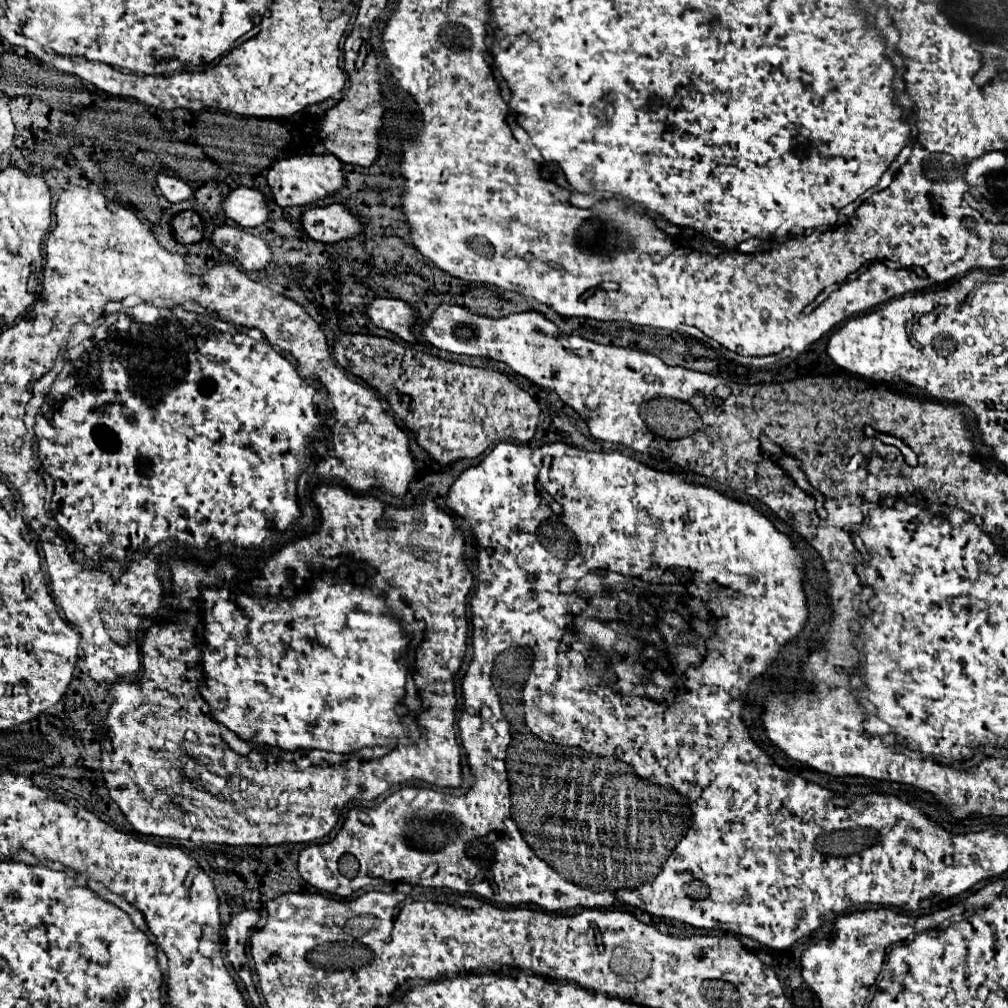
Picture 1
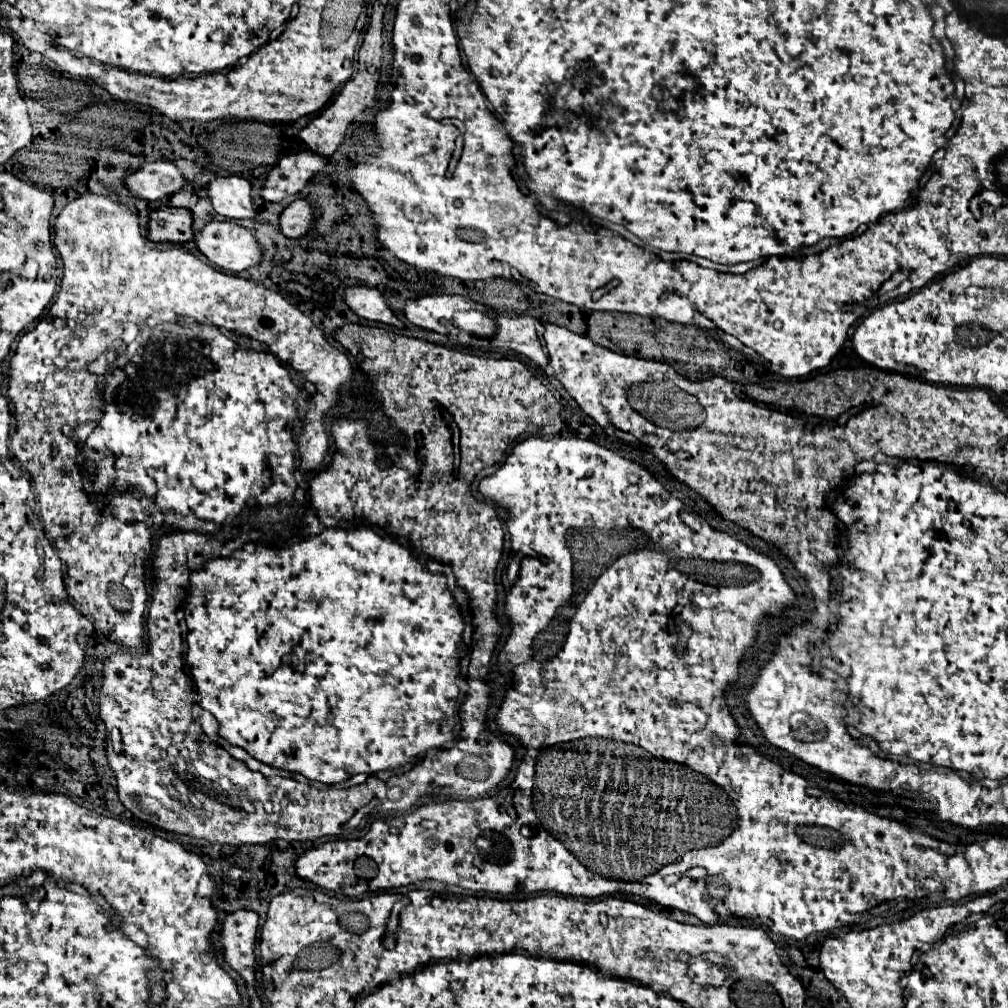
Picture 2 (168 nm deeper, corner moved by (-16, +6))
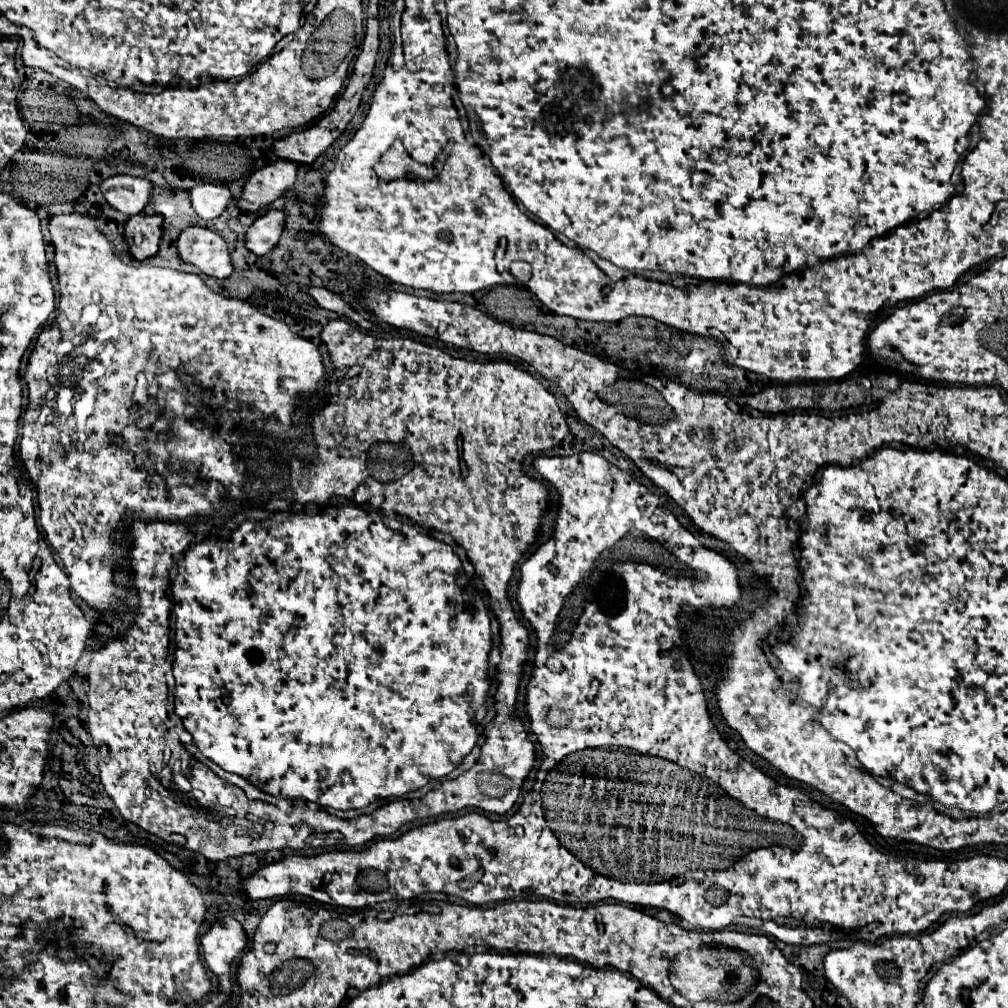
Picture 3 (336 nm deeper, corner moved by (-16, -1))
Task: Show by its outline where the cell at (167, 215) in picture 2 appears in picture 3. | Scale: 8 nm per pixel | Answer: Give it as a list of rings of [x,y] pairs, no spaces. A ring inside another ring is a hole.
[[[130,216],[124,224],[124,238],[134,260],[146,260],[158,252],[162,240],[160,216]]]

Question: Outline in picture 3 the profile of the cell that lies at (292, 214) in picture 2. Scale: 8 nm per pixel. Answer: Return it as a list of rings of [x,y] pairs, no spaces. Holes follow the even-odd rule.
[[[268,210],[246,230],[246,248],[256,256],[268,254],[284,232],[284,212]]]

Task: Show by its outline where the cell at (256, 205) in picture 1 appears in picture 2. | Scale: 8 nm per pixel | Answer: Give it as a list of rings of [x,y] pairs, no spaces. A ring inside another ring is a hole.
[[[216,177],[208,185],[208,195],[216,213],[230,219],[254,219],[258,215],[252,201],[252,183],[244,177]]]

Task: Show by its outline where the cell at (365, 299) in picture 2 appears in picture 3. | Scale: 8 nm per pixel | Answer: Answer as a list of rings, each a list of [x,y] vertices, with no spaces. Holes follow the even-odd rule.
[[[310,288],[308,290],[310,298],[320,306],[320,308],[326,308],[326,310],[332,310],[340,316],[346,316],[348,320],[356,322],[362,330],[370,330],[372,328],[372,322],[368,322],[366,318],[362,318],[350,304],[346,304],[338,294],[326,290],[326,288]]]

